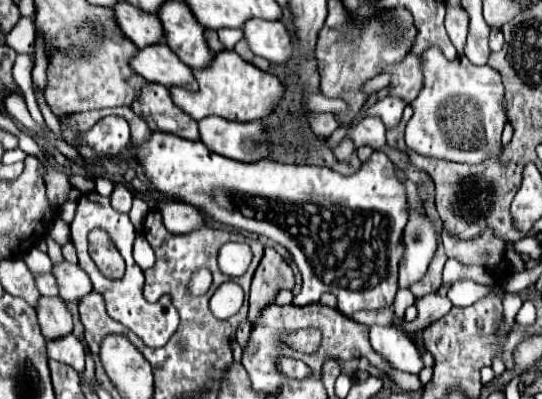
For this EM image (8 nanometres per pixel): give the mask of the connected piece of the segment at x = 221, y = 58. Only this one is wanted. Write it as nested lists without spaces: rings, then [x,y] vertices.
[[[225,49],[213,53],[209,65],[205,65],[203,69],[193,69],[193,73],[199,83],[197,93],[187,91],[183,87],[171,87],[169,93],[175,105],[187,115],[191,115],[195,121],[209,115],[217,115],[229,121],[255,121],[269,115],[275,103],[283,97],[283,85],[275,75],[265,73],[255,65],[243,61],[235,51]]]

